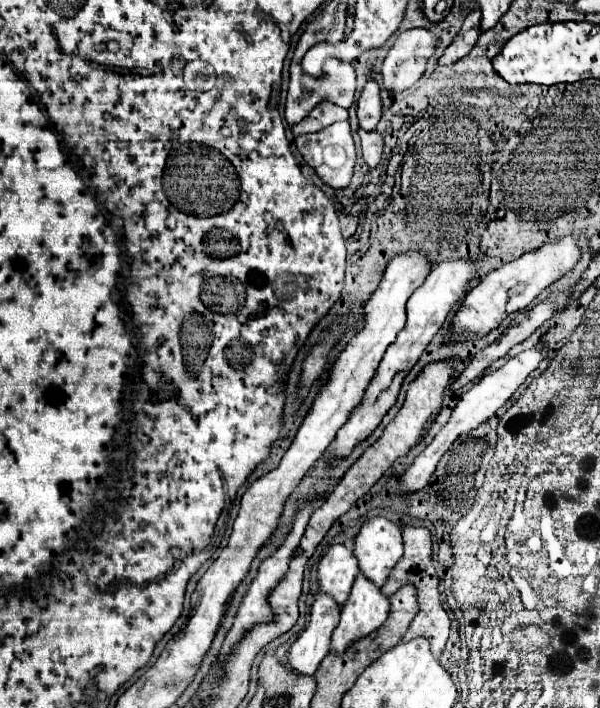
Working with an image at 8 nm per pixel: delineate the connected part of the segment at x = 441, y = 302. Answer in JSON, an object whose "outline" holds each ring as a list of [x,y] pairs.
{"outline":[[[451,259],[451,261],[443,261],[439,267],[431,269],[431,273],[427,275],[425,283],[409,297],[409,301],[407,301],[407,323],[405,323],[405,327],[401,329],[401,333],[397,335],[397,339],[385,351],[383,359],[379,363],[379,369],[377,369],[375,377],[371,379],[369,387],[365,391],[363,401],[353,409],[349,421],[337,431],[337,437],[327,447],[327,451],[323,455],[325,461],[349,457],[349,453],[353,451],[353,447],[359,445],[361,441],[365,441],[377,429],[377,425],[381,423],[381,419],[395,405],[405,375],[413,369],[413,365],[417,363],[417,359],[425,351],[427,343],[443,327],[443,323],[445,323],[451,307],[459,301],[459,297],[465,295],[465,287],[475,277],[475,271],[477,271],[477,267],[475,267],[475,261],[471,261],[471,259],[457,259],[457,261]]]}

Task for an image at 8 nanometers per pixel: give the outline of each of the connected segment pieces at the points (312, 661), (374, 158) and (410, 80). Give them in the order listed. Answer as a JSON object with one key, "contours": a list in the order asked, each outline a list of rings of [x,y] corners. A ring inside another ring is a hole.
{"contours":[[[[317,595],[311,619],[289,649],[289,667],[295,675],[313,675],[329,653],[331,633],[339,623],[339,605],[329,595]]],[[[359,129],[359,137],[361,137],[361,153],[363,159],[367,161],[367,165],[373,169],[377,167],[377,163],[381,161],[381,153],[383,153],[383,137],[377,131],[363,131]]],[[[409,29],[401,33],[381,69],[385,89],[401,93],[417,83],[437,45],[439,37],[429,29]]]]}

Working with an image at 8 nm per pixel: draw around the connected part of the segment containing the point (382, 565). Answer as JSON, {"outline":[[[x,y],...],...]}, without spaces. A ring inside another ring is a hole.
{"outline":[[[383,517],[369,519],[355,537],[353,555],[361,575],[371,579],[377,587],[383,587],[389,571],[403,555],[401,527]]]}

